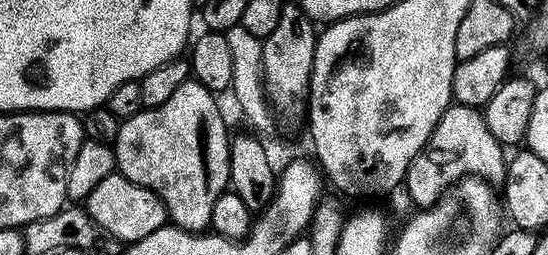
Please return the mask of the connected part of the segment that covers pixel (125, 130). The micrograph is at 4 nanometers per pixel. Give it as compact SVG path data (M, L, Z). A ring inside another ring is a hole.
M183 82L166 104L141 108L123 119L114 143L116 169L126 180L150 188L164 201L171 225L182 230L209 229L214 197L208 194L208 162L204 159L204 121L216 114L217 95L201 82Z

